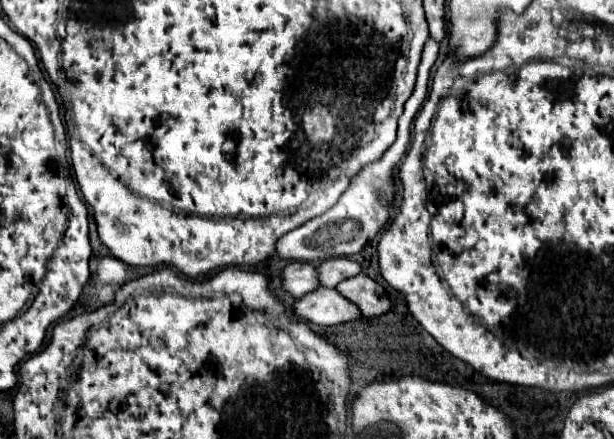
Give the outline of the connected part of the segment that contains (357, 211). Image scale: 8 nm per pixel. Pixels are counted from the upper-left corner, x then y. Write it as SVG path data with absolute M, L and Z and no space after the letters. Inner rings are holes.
M429 38L423 50L423 58L419 64L419 72L417 72L417 80L415 80L415 88L413 94L409 96L409 100L405 102L405 112L399 118L399 130L397 130L397 140L387 148L387 152L377 160L367 164L357 176L351 178L349 188L341 194L339 202L327 210L325 214L311 218L309 222L305 222L303 226L287 232L285 236L281 236L275 244L275 252L285 258L285 260L297 260L297 262L321 262L325 258L337 258L337 256L351 256L357 254L365 248L365 244L369 240L373 240L377 236L377 232L385 226L385 222L389 220L389 204L393 200L393 168L397 166L397 162L405 156L405 150L409 148L409 126L415 118L415 114L419 112L421 104L425 102L427 96L427 82L429 82L429 72L431 66L435 64L439 56L439 44ZM389 202L389 204L387 204Z

